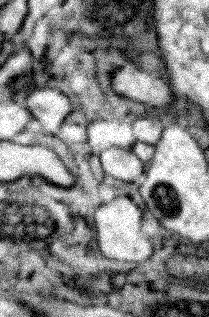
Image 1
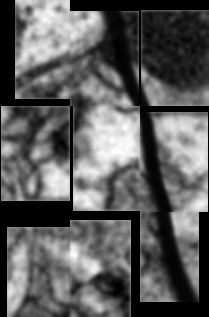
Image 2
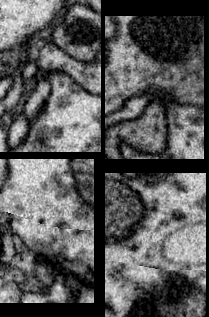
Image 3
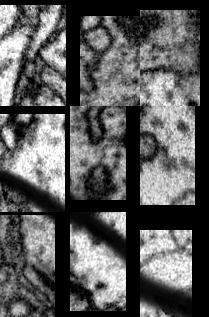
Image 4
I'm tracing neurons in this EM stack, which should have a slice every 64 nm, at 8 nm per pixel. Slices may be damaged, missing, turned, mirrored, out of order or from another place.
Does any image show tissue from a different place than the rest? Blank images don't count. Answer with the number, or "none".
1

